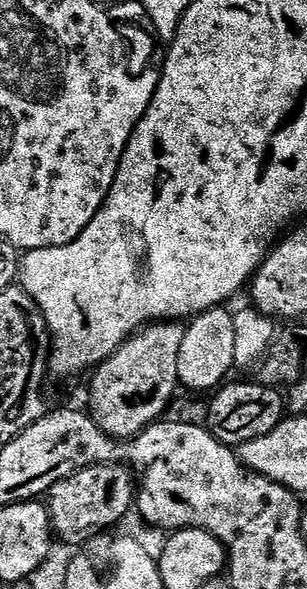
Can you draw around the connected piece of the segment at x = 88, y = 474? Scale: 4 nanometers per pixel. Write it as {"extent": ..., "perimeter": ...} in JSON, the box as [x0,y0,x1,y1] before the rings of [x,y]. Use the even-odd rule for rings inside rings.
{"extent":[46,464,138,546],"perimeter":[[[123,464],[91,466],[58,480],[46,495],[48,515],[52,521],[52,532],[68,546],[91,543],[101,532],[108,532],[134,510],[138,479],[129,467]]]}

